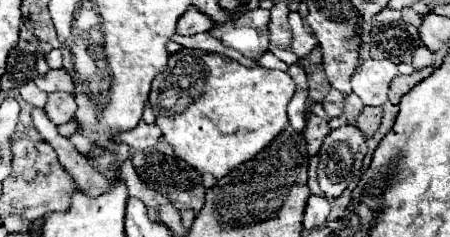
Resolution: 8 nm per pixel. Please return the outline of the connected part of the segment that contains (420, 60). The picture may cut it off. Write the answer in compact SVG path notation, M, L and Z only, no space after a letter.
M420 46L416 52L414 52L414 60L412 60L412 66L414 70L422 70L422 68L428 68L434 64L434 54L426 48L426 46Z

